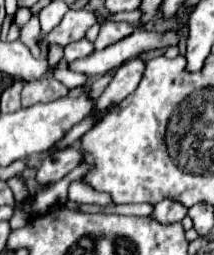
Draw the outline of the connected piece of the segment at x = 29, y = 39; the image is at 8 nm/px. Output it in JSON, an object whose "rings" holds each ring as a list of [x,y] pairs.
{"rings":[[[31,17],[31,21],[21,29],[21,37],[19,37],[19,39],[29,47],[35,58],[40,57],[40,49],[37,45],[39,33],[41,33],[41,29],[39,29],[39,19],[37,19],[37,17]]]}

